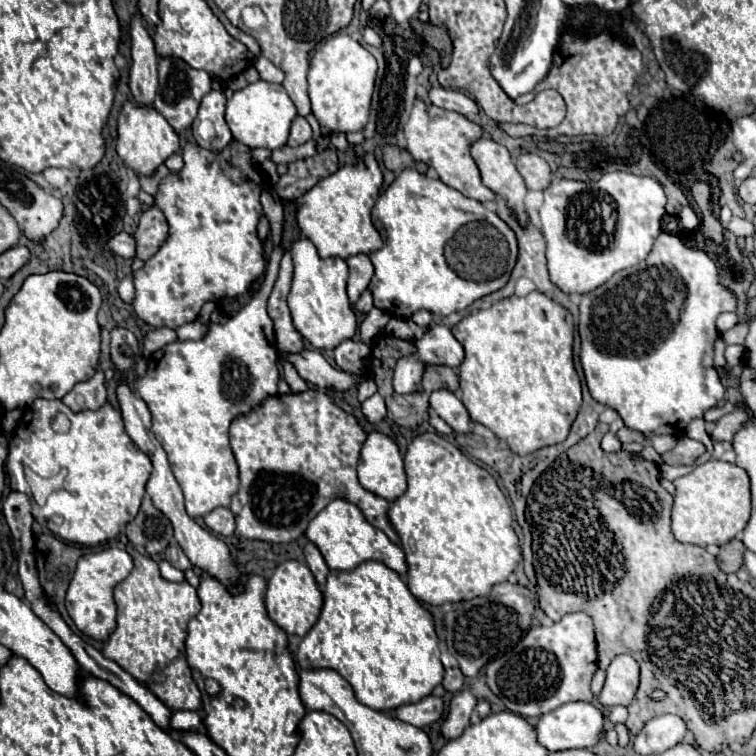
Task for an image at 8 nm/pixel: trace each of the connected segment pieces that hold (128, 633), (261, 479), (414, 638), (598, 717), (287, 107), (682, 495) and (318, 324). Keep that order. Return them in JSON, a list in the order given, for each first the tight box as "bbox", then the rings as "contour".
[{"bbox":[85,550,201,710],"contour":[[[133,550],[133,560],[135,568],[113,590],[113,600],[117,604],[117,628],[103,642],[91,638],[85,640],[105,658],[115,660],[169,708],[201,710],[201,692],[191,678],[191,668],[185,658],[187,622],[197,616],[201,608],[197,590],[187,582],[175,584],[163,580],[159,564],[151,556]]]},{"bbox":[229,390,399,544],"contour":[[[307,390],[299,394],[291,392],[285,396],[277,394],[273,398],[267,398],[267,402],[257,406],[253,412],[233,420],[229,434],[231,434],[231,450],[239,464],[239,478],[241,478],[239,492],[231,498],[229,506],[231,512],[235,514],[237,534],[251,540],[265,540],[275,544],[297,540],[307,528],[307,522],[317,512],[321,512],[331,498],[345,496],[347,500],[351,500],[361,508],[369,524],[383,530],[393,544],[399,544],[399,536],[387,516],[389,502],[365,490],[357,480],[357,462],[367,434],[361,430],[359,422],[343,408],[339,408],[325,392]]]},{"bbox":[295,560,443,710],"contour":[[[367,560],[353,570],[331,570],[323,590],[323,608],[315,626],[299,640],[295,660],[301,668],[333,668],[355,692],[355,698],[373,710],[393,710],[431,694],[443,680],[443,664],[433,614],[409,592],[401,576],[383,562]]]},{"bbox":[535,702,603,752],"contour":[[[571,702],[543,714],[535,730],[539,744],[549,752],[589,748],[603,736],[603,714],[593,704]]]},{"bbox":[225,80,297,150],"contour":[[[257,80],[245,86],[243,90],[237,90],[227,100],[227,112],[225,112],[225,120],[235,140],[243,142],[249,148],[269,148],[269,150],[285,146],[289,136],[289,126],[295,116],[297,108],[293,100],[287,96],[285,88],[281,84],[271,84],[265,80]]]},{"bbox":[673,460,751,546],"contour":[[[709,460],[697,466],[691,474],[677,478],[675,482],[675,504],[673,504],[673,534],[683,544],[723,546],[727,540],[733,540],[745,526],[751,516],[751,490],[749,476],[743,468]]]},{"bbox":[289,238,357,350],"contour":[[[299,238],[291,246],[293,258],[293,284],[289,292],[289,310],[293,318],[293,326],[301,332],[305,340],[309,340],[315,348],[333,350],[341,340],[353,338],[357,332],[355,310],[349,304],[345,286],[347,286],[347,262],[339,256],[321,258],[317,254],[315,244],[309,238]]]}]

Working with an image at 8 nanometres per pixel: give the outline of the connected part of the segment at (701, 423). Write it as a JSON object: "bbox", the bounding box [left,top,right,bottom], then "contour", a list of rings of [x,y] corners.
{"bbox":[685,420,713,462],"contour":[[[693,420],[693,422],[685,428],[685,434],[687,434],[689,438],[699,440],[699,442],[703,442],[703,444],[705,444],[707,452],[703,454],[701,462],[709,460],[709,458],[711,458],[711,454],[713,454],[713,442],[711,442],[711,436],[707,434],[707,430],[705,430],[705,420]]]}

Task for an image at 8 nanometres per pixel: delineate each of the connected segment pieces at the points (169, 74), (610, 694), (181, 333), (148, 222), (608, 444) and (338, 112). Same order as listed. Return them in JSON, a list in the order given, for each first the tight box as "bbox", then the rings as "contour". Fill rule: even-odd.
[{"bbox":[153,56,211,132],"contour":[[[163,56],[159,60],[159,90],[153,106],[165,116],[165,120],[175,128],[175,132],[183,132],[185,128],[191,126],[191,122],[197,116],[199,102],[209,90],[211,76],[205,70],[195,70],[177,56]]]},{"bbox":[599,654,639,706],"contour":[[[621,654],[607,668],[607,680],[599,694],[603,706],[629,706],[639,688],[639,664],[633,656]]]},{"bbox":[176,320,207,340],"contour":[[[196,320],[178,327],[176,333],[180,340],[199,340],[206,334],[207,328],[207,324]]]},{"bbox":[133,206,167,260],"contour":[[[155,206],[147,208],[137,224],[137,230],[133,234],[135,244],[137,244],[137,258],[139,260],[149,260],[159,246],[165,242],[167,238],[167,220],[163,216],[163,212]]]},{"bbox":[601,432,621,452],"contour":[[[607,432],[607,434],[603,436],[603,440],[601,440],[601,448],[603,448],[605,452],[619,452],[619,450],[621,450],[621,442],[615,438],[615,434]]]},{"bbox":[307,34,377,134],"contour":[[[347,34],[331,36],[321,48],[317,48],[313,52],[313,56],[309,60],[309,72],[307,72],[309,98],[311,98],[313,114],[319,120],[323,134],[331,134],[333,130],[345,132],[345,134],[363,130],[363,126],[367,124],[367,118],[369,118],[369,106],[371,106],[371,94],[373,94],[373,86],[375,86],[375,74],[377,74],[375,58],[359,42],[355,42]]]}]

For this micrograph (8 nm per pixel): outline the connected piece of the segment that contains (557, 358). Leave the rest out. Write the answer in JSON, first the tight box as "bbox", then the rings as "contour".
{"bbox":[451,290,582,456],"contour":[[[535,290],[529,296],[503,298],[487,310],[469,314],[455,324],[451,332],[465,348],[465,360],[459,366],[459,382],[463,404],[475,422],[493,430],[519,456],[559,444],[567,438],[582,404],[581,382],[573,366],[573,316],[567,308]]]}

